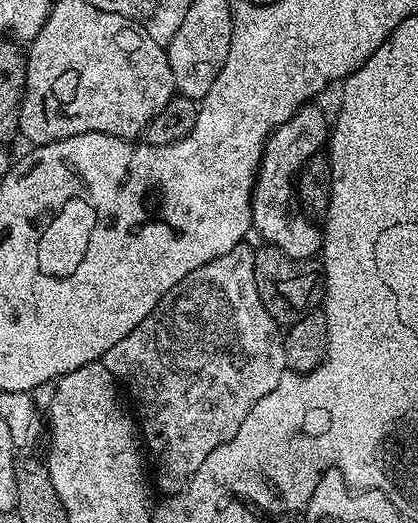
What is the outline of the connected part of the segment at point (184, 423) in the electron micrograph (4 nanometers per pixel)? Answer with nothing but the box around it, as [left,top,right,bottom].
[101,243,288,491]

